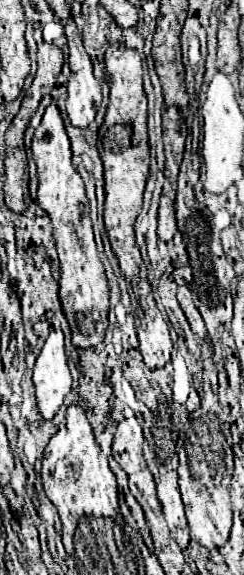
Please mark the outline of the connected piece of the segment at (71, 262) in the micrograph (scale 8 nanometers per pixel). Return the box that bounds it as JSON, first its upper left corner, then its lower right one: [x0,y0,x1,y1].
[31,104,109,348]

